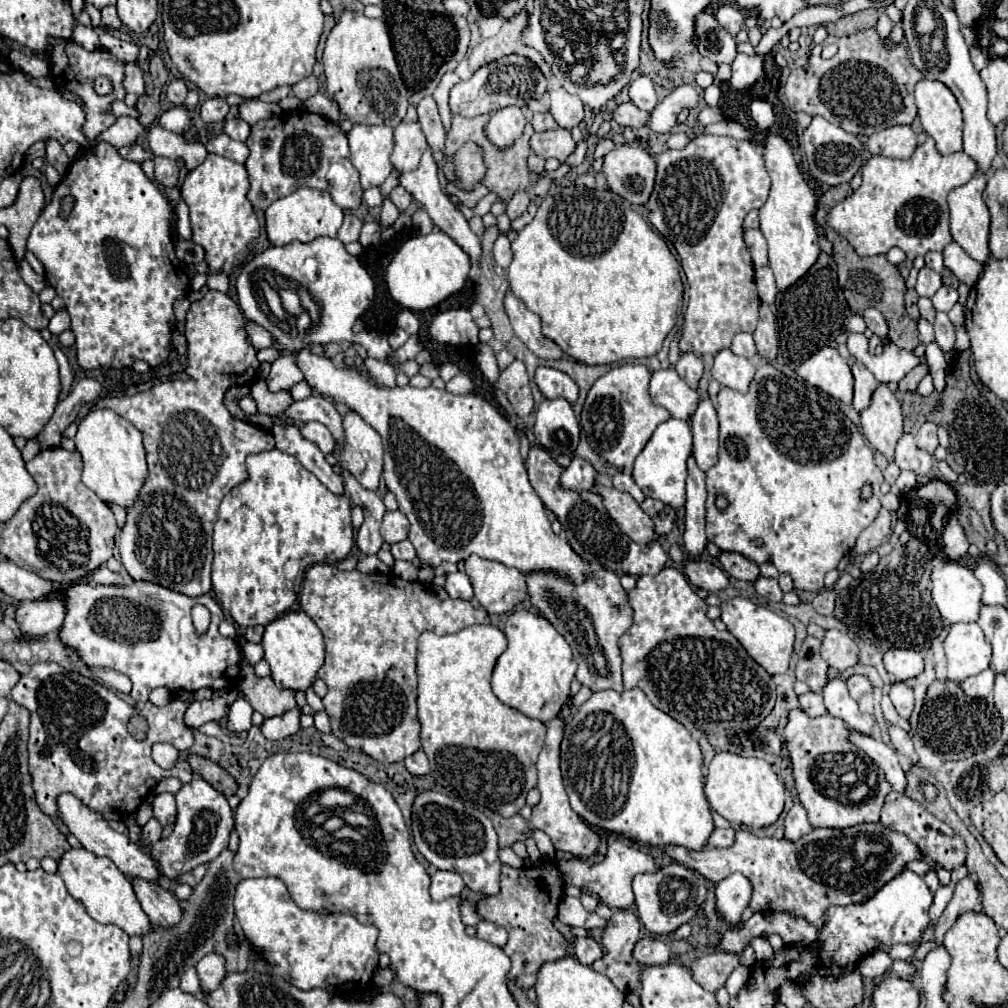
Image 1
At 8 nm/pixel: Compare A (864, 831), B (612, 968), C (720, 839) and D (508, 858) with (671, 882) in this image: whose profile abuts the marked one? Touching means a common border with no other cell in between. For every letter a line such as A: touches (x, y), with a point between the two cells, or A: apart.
A: touches (690, 869)
B: touches (638, 918)
C: apart
D: apart

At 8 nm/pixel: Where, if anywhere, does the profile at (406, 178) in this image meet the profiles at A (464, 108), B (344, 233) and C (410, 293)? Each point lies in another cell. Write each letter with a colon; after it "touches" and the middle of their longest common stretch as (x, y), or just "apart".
A: apart
B: apart
C: touches (459, 245)

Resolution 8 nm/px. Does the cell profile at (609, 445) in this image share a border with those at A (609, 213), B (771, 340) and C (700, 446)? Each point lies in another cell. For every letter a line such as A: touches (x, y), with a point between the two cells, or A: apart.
A: touches (627, 361)
B: apart
C: apart

